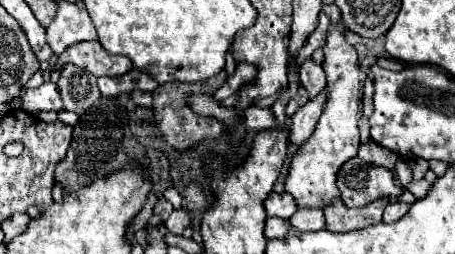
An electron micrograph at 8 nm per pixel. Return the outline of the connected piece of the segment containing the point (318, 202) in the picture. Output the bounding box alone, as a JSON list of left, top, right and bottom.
[285,23,367,209]

